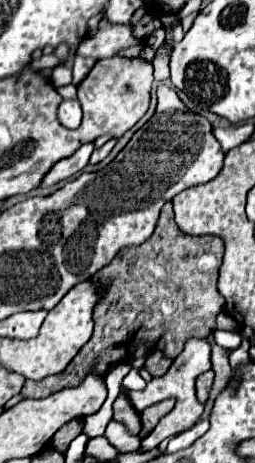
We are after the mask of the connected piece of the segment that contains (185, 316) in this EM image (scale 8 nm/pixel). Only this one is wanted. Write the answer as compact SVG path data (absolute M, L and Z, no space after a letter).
M172 202L166 203L154 235L138 247L122 249L118 257L114 257L114 261L106 265L106 269L100 269L90 279L94 285L106 291L106 295L94 307L94 335L90 337L90 341L78 351L78 355L70 361L70 365L62 373L50 375L42 381L26 381L22 387L24 399L42 399L60 389L78 387L86 379L88 373L96 373L100 377L100 373L108 373L112 367L116 367L124 359L134 359L134 353L140 345L146 345L148 353L162 351L164 357L176 359L190 337L204 339L210 333L214 333L216 315L224 307L224 299L216 289L220 263L222 263L222 239L212 237L212 235L190 237L182 233L178 225L174 223Z

